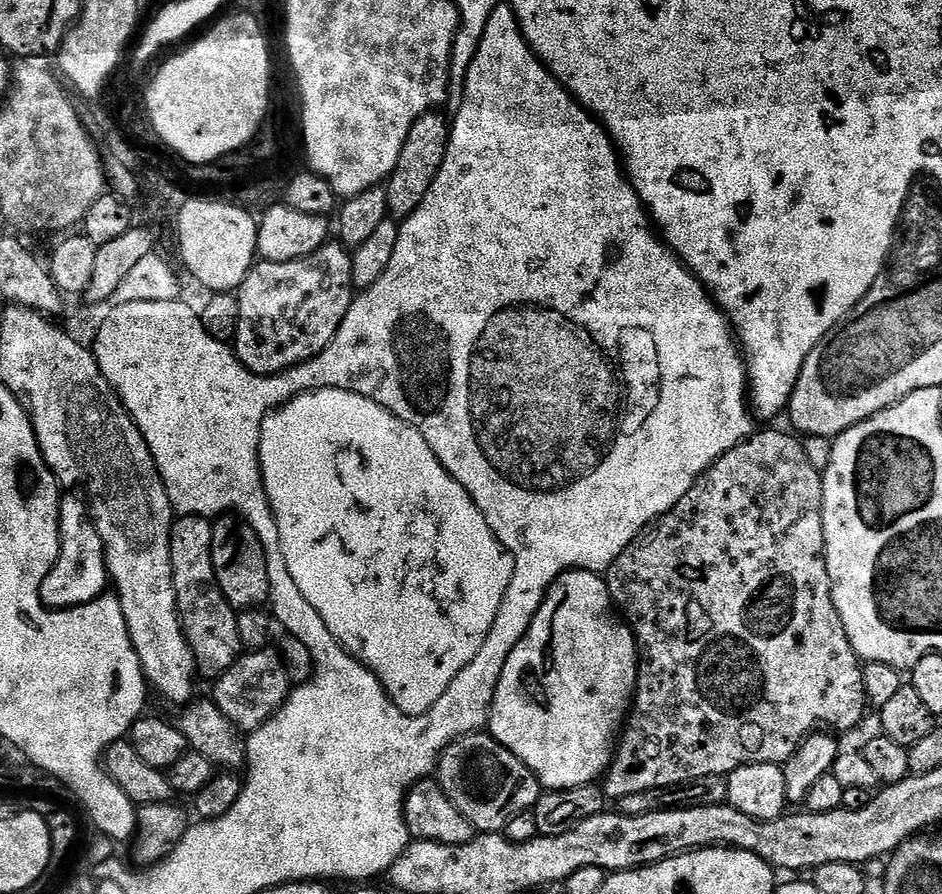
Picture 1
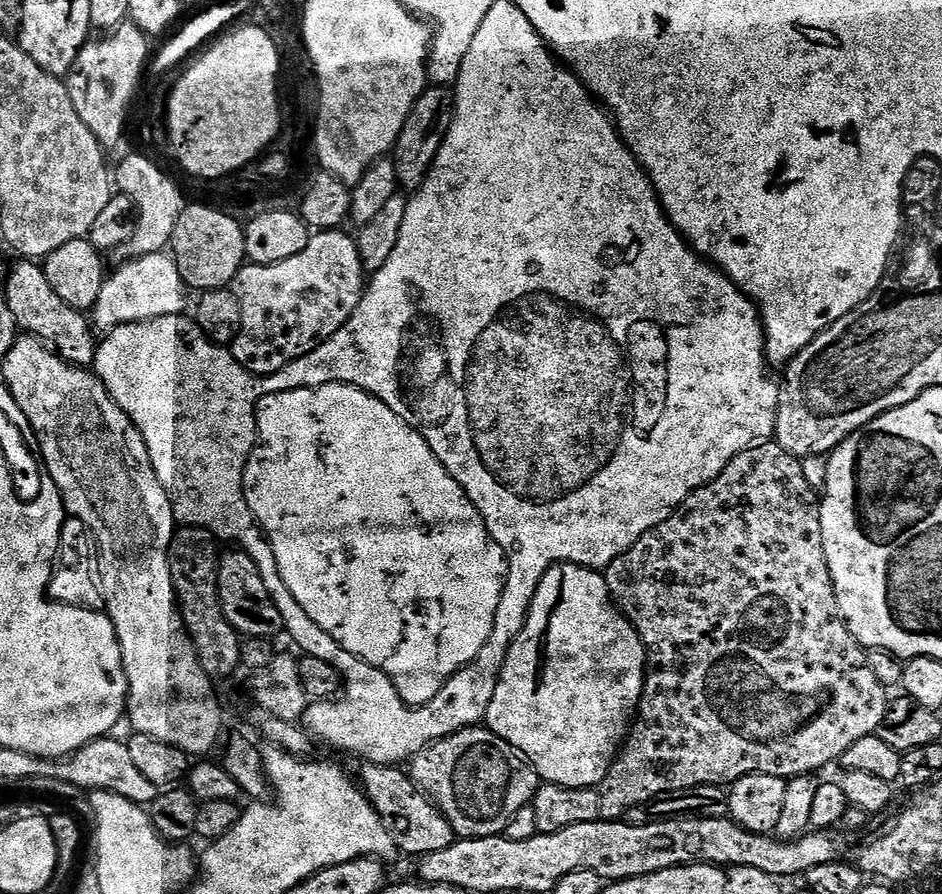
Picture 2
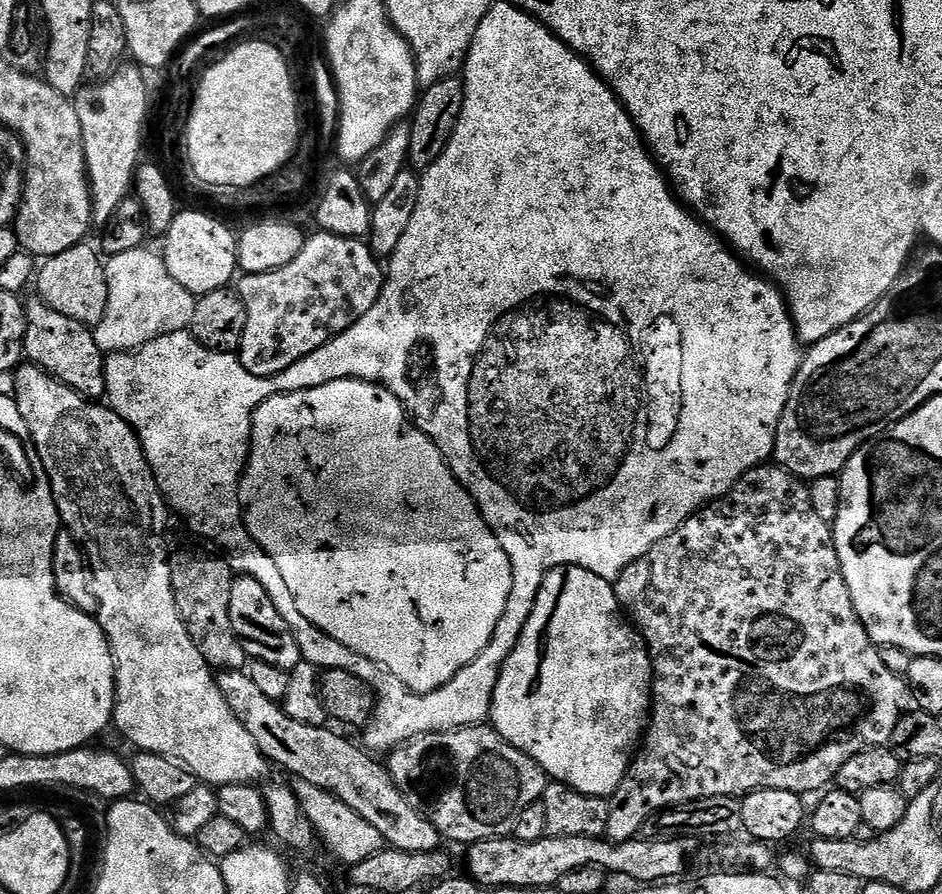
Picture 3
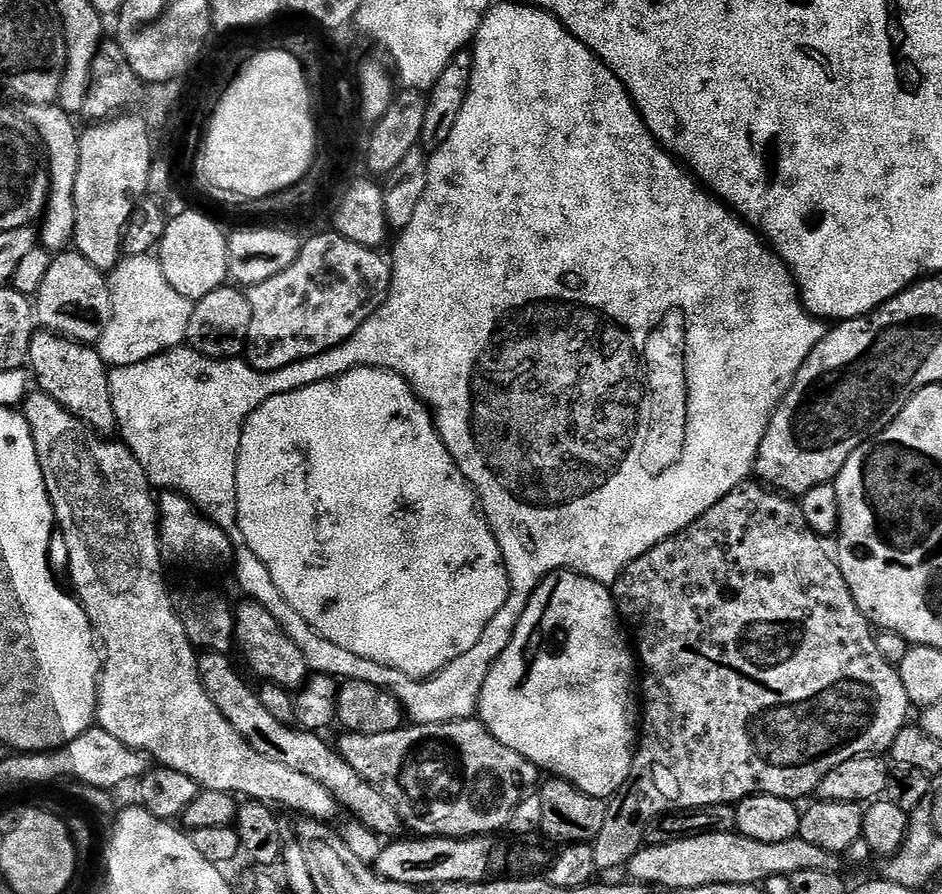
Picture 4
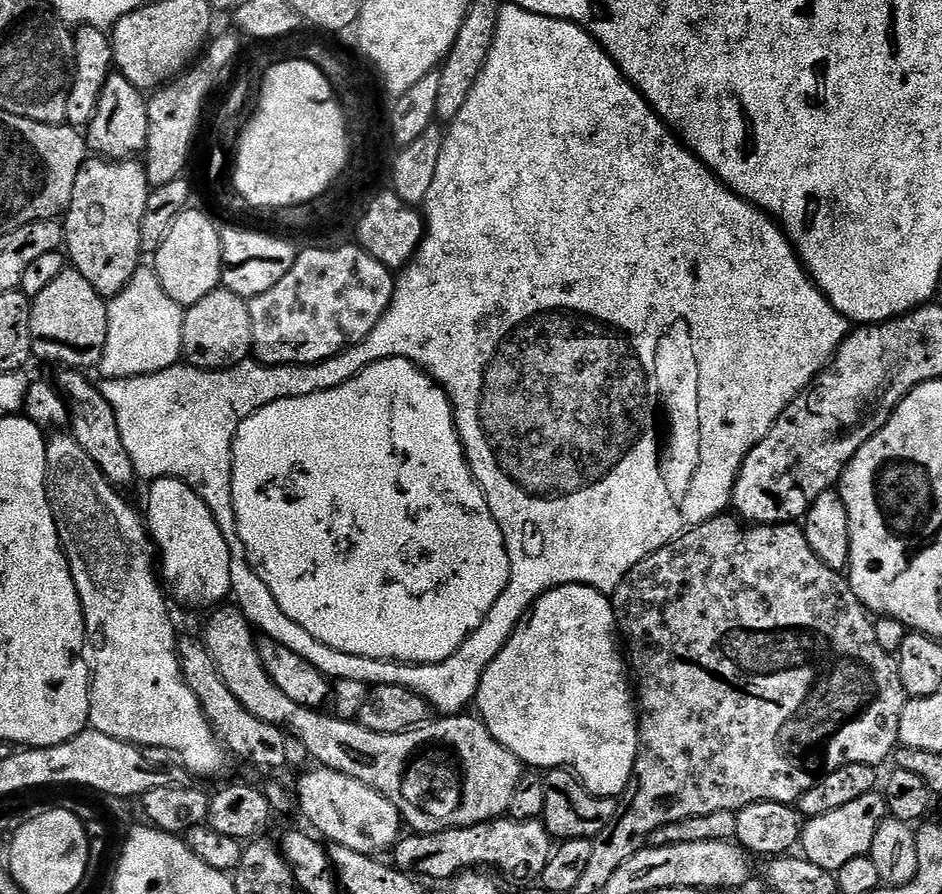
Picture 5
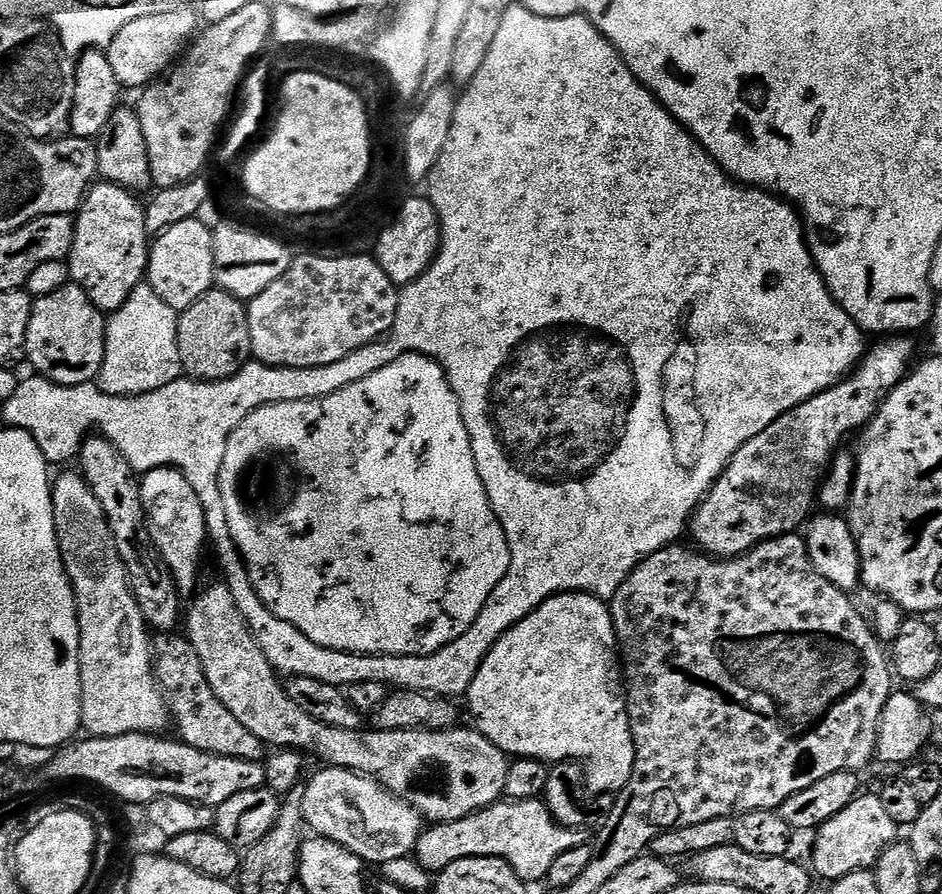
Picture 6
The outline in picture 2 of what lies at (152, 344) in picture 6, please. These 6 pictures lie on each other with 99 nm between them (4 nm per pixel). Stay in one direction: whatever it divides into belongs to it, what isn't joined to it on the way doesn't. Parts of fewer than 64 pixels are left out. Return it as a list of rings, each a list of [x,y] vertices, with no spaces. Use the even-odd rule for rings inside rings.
[[[167,251],[158,254],[146,254],[137,260],[130,260],[127,264],[119,265],[115,269],[116,273],[109,275],[102,286],[102,294],[98,294],[98,302],[90,310],[90,320],[101,333],[107,334],[113,328],[123,324],[137,324],[143,320],[153,320],[154,318],[166,318],[167,316],[178,316],[185,311],[184,303],[188,296],[184,293],[186,281],[178,270],[175,259]]]

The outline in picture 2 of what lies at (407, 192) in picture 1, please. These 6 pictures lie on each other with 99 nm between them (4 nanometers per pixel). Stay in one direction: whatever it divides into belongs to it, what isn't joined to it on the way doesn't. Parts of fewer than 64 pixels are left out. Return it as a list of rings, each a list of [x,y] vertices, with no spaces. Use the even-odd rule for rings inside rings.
[[[429,86],[414,102],[406,122],[402,126],[402,134],[396,140],[394,159],[398,170],[398,182],[401,189],[415,190],[422,186],[432,168],[434,158],[446,138],[456,113],[456,94],[448,86]]]

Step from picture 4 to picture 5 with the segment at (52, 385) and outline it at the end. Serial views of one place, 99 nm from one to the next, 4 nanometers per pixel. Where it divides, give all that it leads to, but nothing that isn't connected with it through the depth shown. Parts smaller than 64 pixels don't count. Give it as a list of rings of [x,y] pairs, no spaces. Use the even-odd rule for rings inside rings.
[[[64,370],[59,373],[58,391],[64,397],[69,414],[68,424],[70,425],[70,435],[76,439],[78,446],[94,458],[98,470],[117,488],[127,489],[127,484],[131,480],[137,479],[134,466],[130,462],[130,454],[126,454],[126,446],[122,446],[122,434],[118,434],[118,418],[106,402],[106,398],[100,393],[99,387],[87,380],[85,373],[80,370]]]

